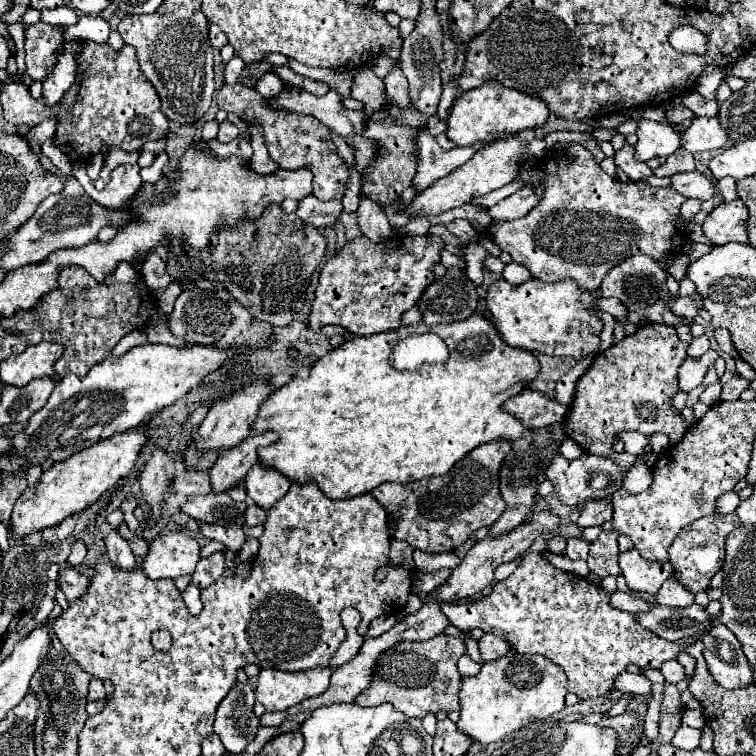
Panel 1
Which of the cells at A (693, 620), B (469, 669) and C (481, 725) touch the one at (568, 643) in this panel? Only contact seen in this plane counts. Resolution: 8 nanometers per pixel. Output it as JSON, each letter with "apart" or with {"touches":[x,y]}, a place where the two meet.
{"A":{"touches":[661,637]},"B":"apart","C":{"touches":[548,659]}}

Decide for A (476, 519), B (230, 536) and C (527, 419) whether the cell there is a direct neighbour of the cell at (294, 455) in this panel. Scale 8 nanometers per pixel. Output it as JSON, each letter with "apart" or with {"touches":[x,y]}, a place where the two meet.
{"A":{"touches":[446,472]},"B":"apart","C":{"touches":[510,413]}}

